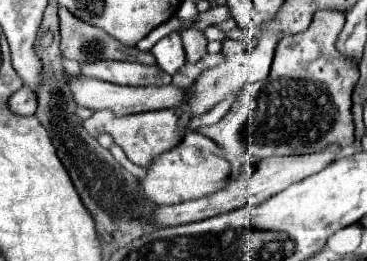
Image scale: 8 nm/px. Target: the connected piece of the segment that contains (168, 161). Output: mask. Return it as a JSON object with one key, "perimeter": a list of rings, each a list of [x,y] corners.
{"perimeter":[[[187,133],[185,139],[177,147],[159,155],[153,161],[153,165],[147,167],[147,177],[141,179],[141,193],[157,205],[183,203],[183,201],[199,199],[199,197],[225,189],[237,173],[245,169],[253,171],[255,165],[257,165],[257,157],[251,153],[235,157],[231,163],[225,157],[225,151],[215,141],[211,141],[209,137],[201,133]]]}

